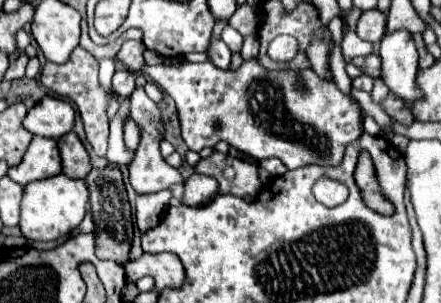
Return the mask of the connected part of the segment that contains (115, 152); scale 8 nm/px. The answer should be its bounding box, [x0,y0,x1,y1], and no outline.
[108,98,136,166]

